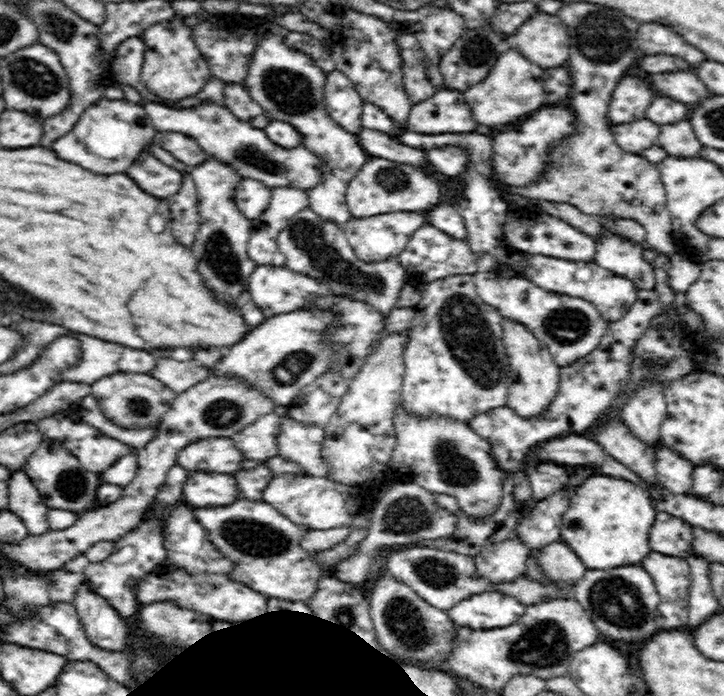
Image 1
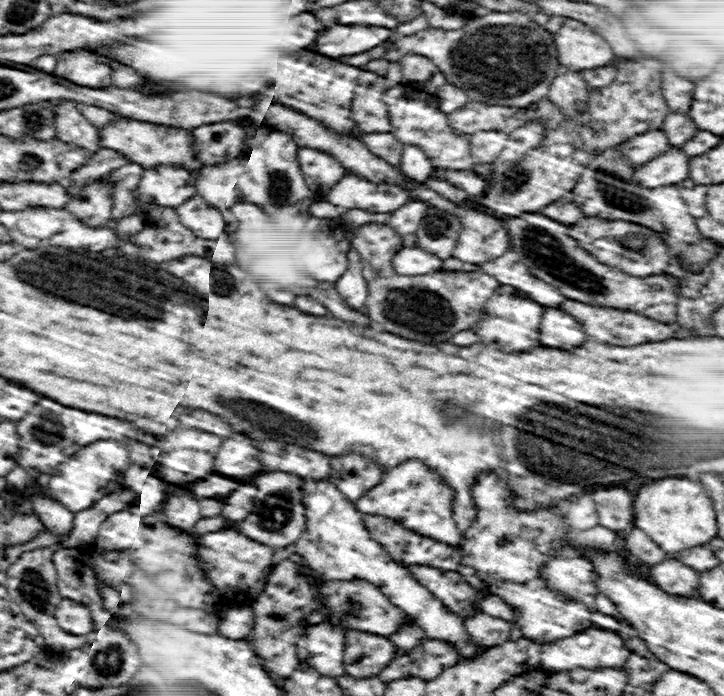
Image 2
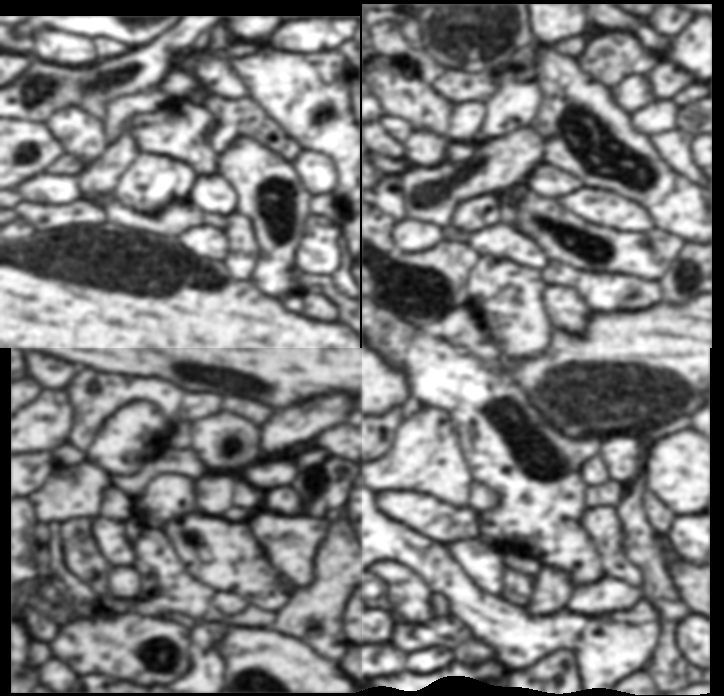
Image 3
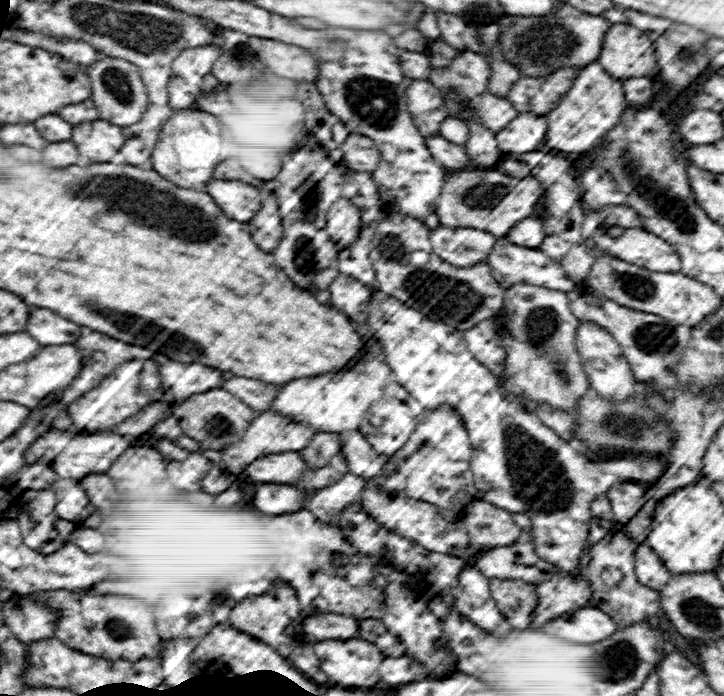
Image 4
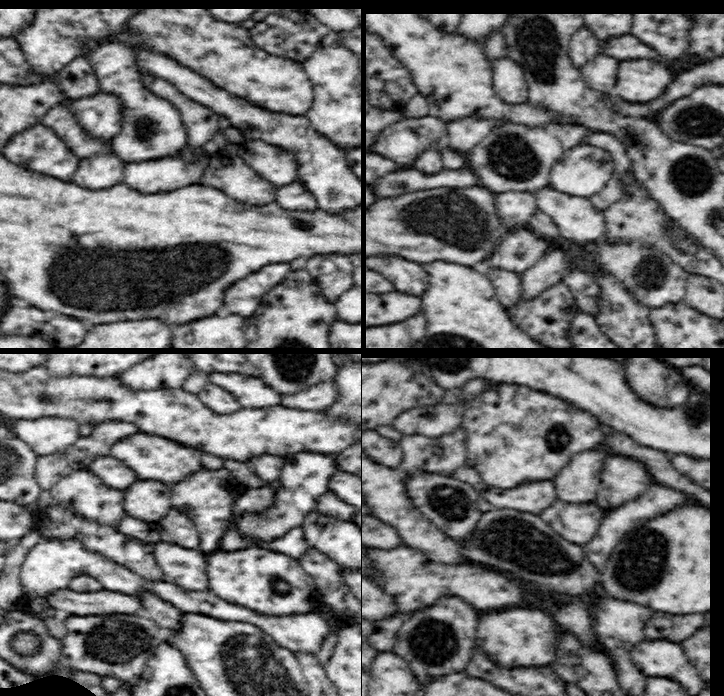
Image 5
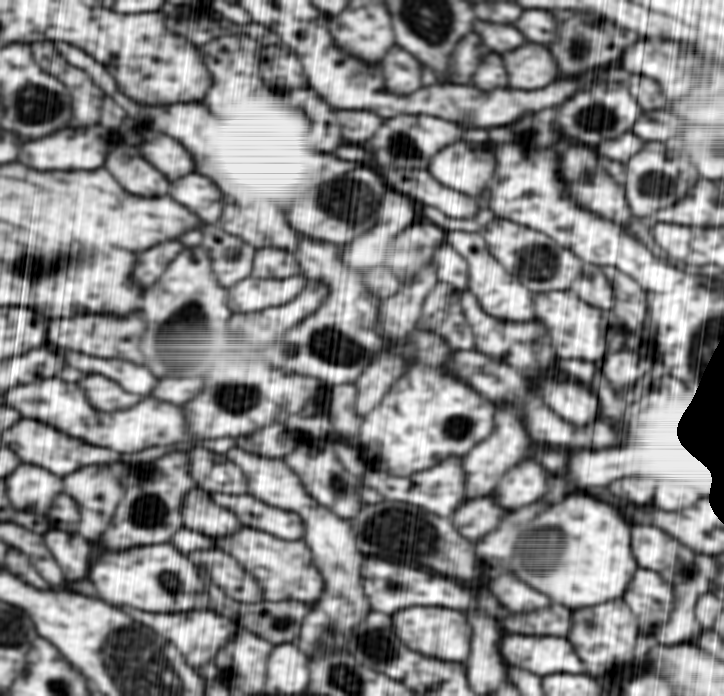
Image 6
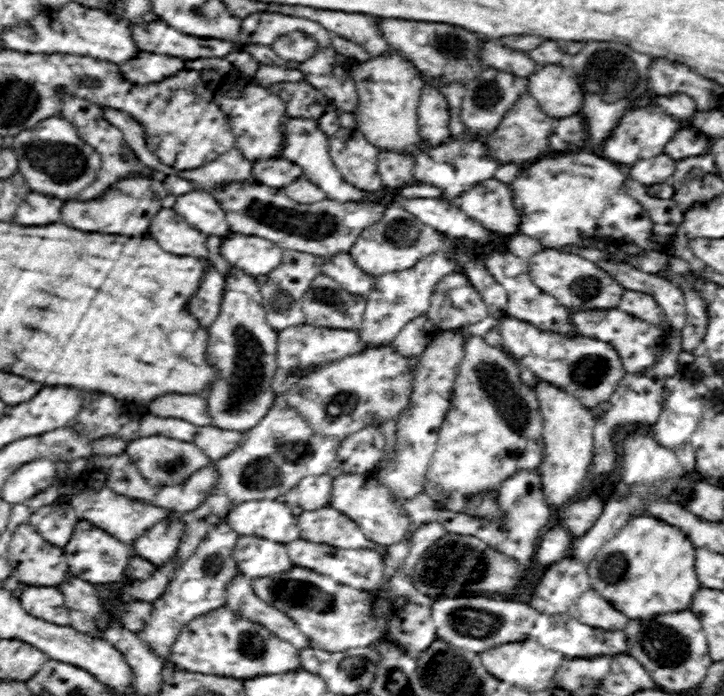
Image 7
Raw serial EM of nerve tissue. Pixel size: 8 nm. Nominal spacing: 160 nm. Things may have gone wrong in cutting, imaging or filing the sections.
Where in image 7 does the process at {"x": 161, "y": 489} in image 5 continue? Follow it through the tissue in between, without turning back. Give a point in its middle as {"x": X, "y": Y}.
{"x": 95, "y": 557}

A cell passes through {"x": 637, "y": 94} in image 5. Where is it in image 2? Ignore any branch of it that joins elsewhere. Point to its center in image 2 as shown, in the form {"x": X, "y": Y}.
{"x": 577, "y": 47}

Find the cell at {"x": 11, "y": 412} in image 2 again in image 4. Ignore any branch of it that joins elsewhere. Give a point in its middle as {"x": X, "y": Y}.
{"x": 48, "y": 329}

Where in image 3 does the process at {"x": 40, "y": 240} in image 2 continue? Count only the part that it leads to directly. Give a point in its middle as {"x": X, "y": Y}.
{"x": 44, "y": 218}

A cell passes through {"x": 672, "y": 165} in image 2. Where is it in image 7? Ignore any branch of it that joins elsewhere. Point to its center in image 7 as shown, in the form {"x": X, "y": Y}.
{"x": 658, "y": 170}

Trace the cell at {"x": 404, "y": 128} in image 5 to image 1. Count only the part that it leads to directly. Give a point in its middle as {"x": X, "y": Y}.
{"x": 240, "y": 103}

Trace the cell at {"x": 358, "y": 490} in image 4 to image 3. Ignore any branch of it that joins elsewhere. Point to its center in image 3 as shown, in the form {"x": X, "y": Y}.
{"x": 316, "y": 615}

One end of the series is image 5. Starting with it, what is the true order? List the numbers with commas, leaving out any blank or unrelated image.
5, 6, 7, 1, 4, 3, 2

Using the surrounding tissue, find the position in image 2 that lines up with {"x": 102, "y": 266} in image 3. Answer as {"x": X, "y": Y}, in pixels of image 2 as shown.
{"x": 93, "y": 279}

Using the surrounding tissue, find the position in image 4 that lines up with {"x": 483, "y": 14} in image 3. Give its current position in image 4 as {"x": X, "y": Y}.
{"x": 550, "y": 36}

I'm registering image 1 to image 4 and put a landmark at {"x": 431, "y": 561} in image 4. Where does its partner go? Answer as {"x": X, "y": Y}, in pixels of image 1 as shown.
{"x": 347, "y": 547}

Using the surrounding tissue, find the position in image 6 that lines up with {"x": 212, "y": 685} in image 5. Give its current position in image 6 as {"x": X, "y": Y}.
{"x": 95, "y": 670}

